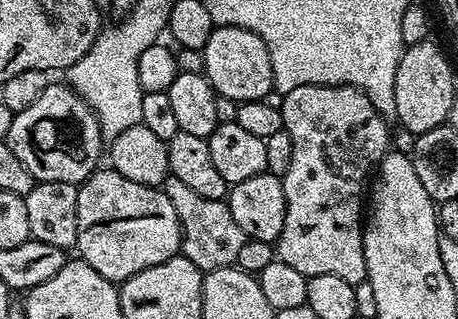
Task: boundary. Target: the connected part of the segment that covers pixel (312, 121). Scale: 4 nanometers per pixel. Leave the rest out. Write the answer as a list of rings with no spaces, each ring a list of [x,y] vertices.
[[[344,84],[337,86],[297,86],[297,90],[289,90],[282,97],[281,111],[283,114],[283,131],[289,134],[293,142],[293,159],[289,161],[289,170],[282,176],[285,190],[285,226],[281,226],[281,234],[277,241],[277,259],[293,266],[308,278],[317,274],[337,274],[337,278],[345,278],[345,282],[356,285],[367,278],[365,270],[365,250],[363,249],[363,221],[365,219],[365,193],[369,188],[369,177],[373,169],[382,162],[391,144],[391,132],[387,129],[385,116],[376,110],[373,102],[359,88],[350,88]]]

